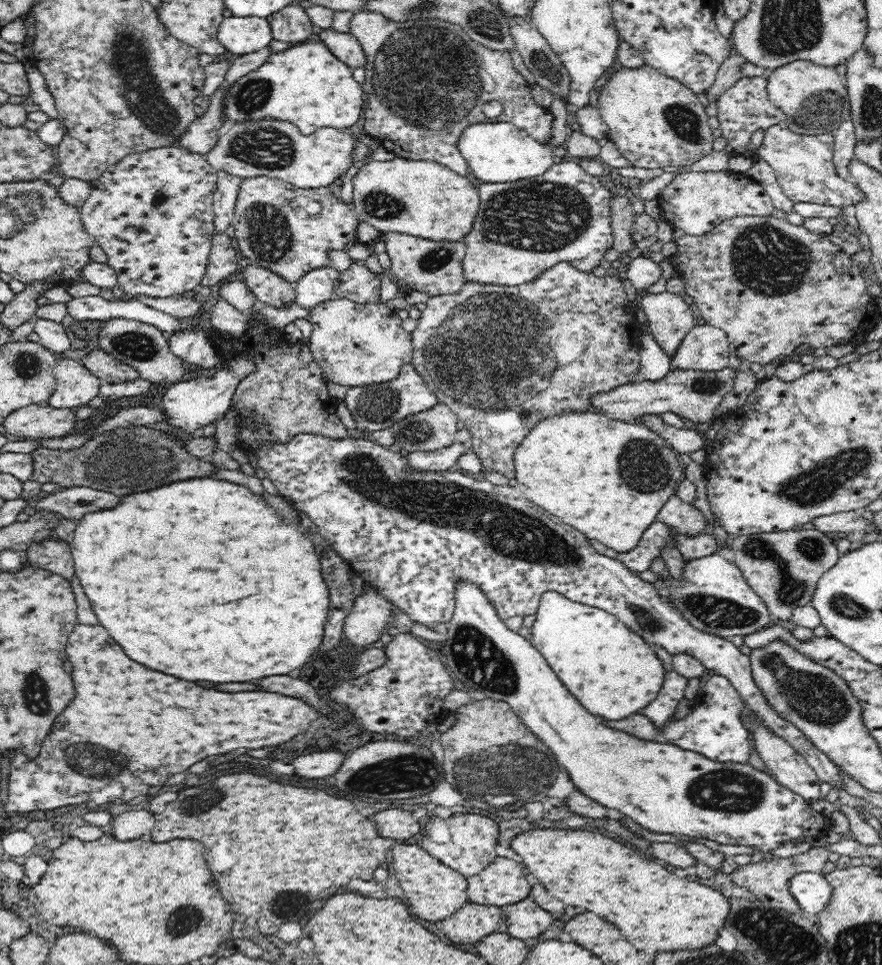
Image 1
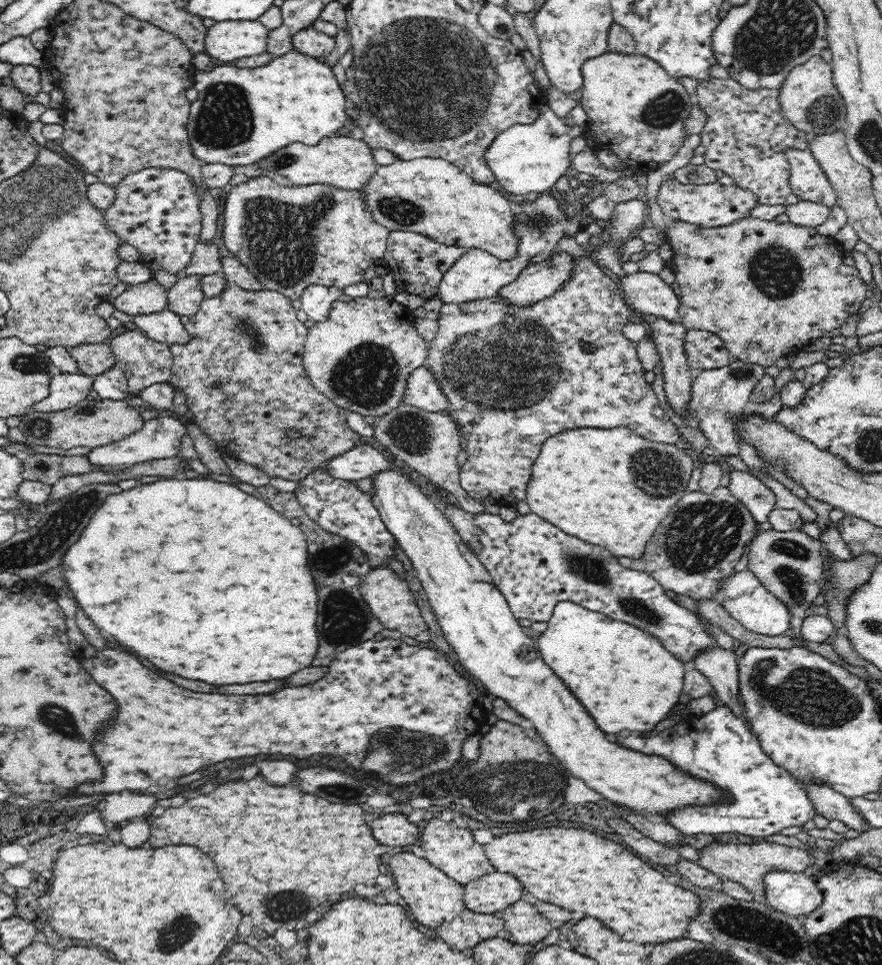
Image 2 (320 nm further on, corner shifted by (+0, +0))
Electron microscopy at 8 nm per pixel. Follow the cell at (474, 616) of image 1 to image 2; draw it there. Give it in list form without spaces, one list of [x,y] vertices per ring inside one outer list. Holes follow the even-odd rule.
[[[395,463],[392,470],[378,470],[372,476],[372,505],[380,513],[380,518],[404,554],[410,559],[430,603],[430,609],[442,627],[446,640],[454,648],[460,664],[464,670],[472,673],[476,680],[480,680],[490,694],[503,698],[509,705],[530,721],[537,733],[549,746],[553,756],[575,776],[581,778],[586,786],[601,794],[606,800],[620,804],[630,810],[637,810],[658,818],[694,804],[710,804],[710,802],[726,802],[724,795],[706,781],[690,777],[674,769],[672,763],[664,758],[636,754],[628,748],[612,744],[604,738],[604,732],[594,724],[592,716],[586,714],[584,706],[576,700],[576,696],[562,684],[562,680],[544,663],[535,646],[535,639],[526,636],[523,626],[511,611],[506,598],[498,590],[486,567],[478,557],[465,545],[459,532],[450,522],[445,511],[438,509],[433,496],[419,486],[416,486],[401,467]]]

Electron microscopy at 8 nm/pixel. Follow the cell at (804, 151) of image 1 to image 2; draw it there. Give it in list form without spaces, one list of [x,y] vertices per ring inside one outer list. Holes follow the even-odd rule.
[[[788,150],[786,157],[790,163],[792,192],[801,200],[833,207],[837,200],[836,191],[810,150]]]

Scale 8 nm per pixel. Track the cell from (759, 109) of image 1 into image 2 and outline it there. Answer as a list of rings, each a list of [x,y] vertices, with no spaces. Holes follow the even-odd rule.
[[[728,77],[726,79],[720,78],[706,78],[704,80],[698,80],[696,82],[697,86],[695,86],[694,93],[692,94],[692,98],[694,99],[694,103],[704,111],[704,126],[701,130],[700,144],[704,146],[706,152],[704,154],[705,162],[704,164],[712,169],[712,170],[721,170],[726,174],[726,176],[730,176],[733,178],[734,185],[744,188],[756,197],[756,204],[761,205],[770,205],[770,206],[787,206],[786,198],[792,194],[792,187],[789,183],[790,176],[790,163],[788,163],[788,158],[786,154],[788,150],[809,150],[809,144],[806,140],[806,133],[802,130],[798,130],[784,115],[782,109],[780,108],[779,103],[779,89],[760,89],[760,90],[748,90],[744,88],[736,79],[732,77]]]

